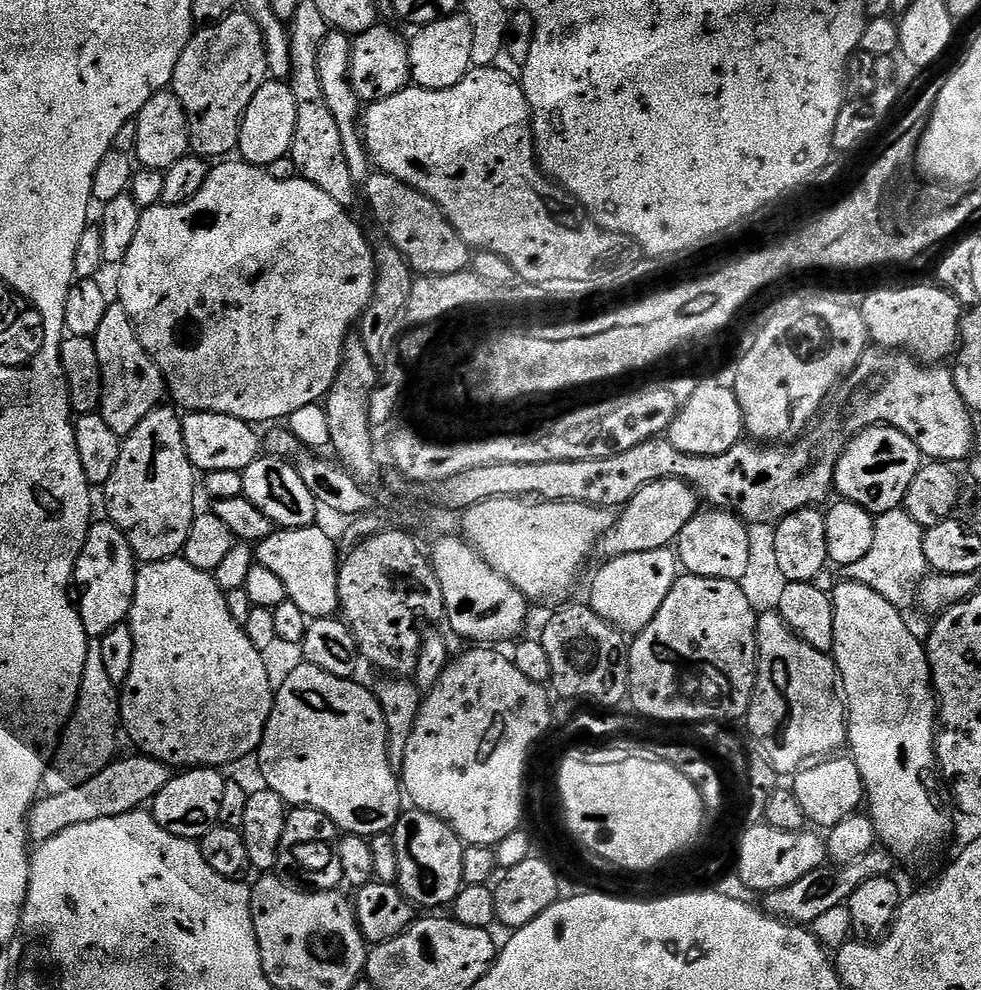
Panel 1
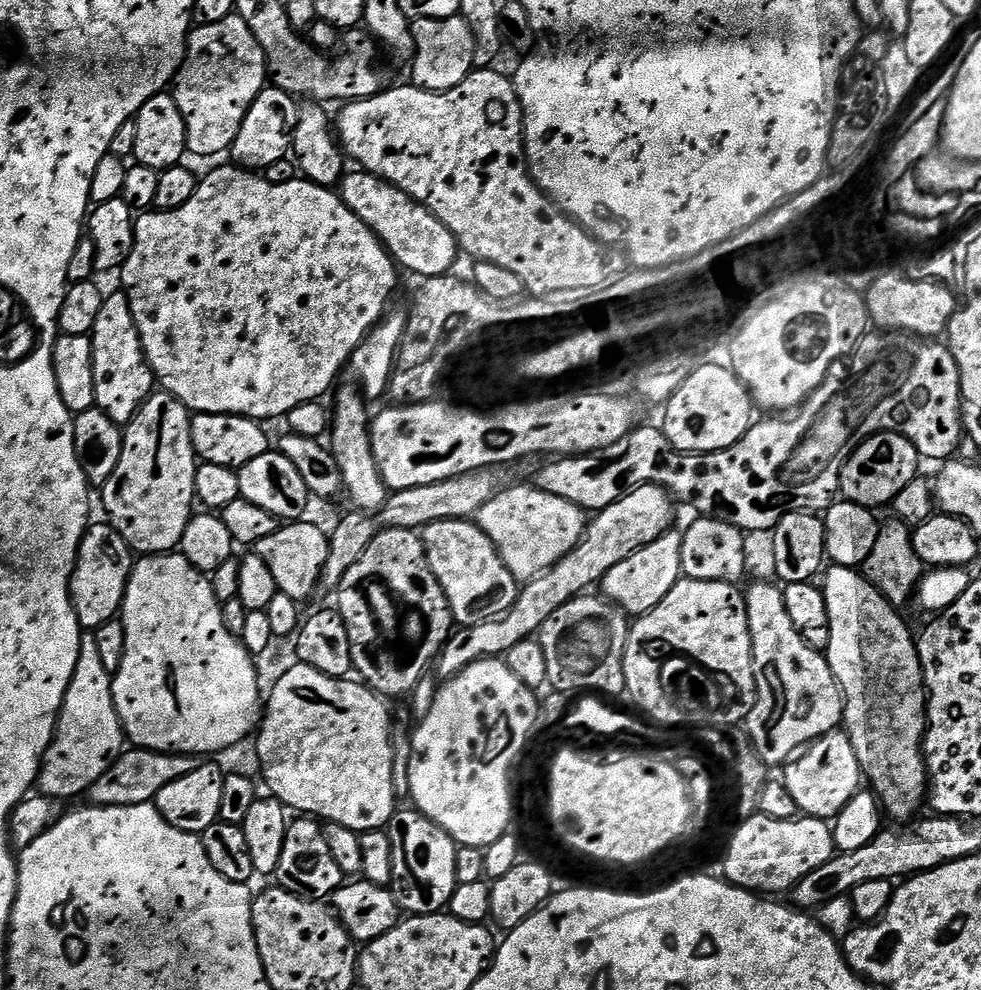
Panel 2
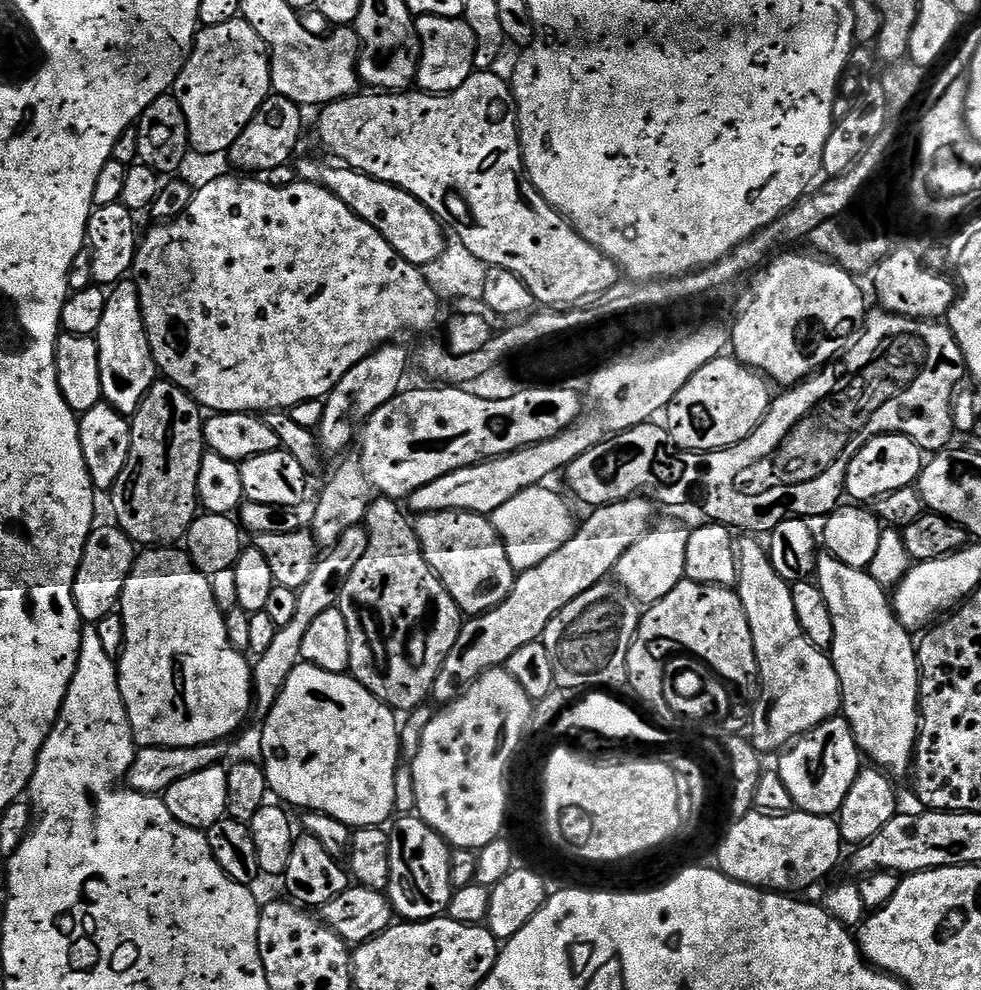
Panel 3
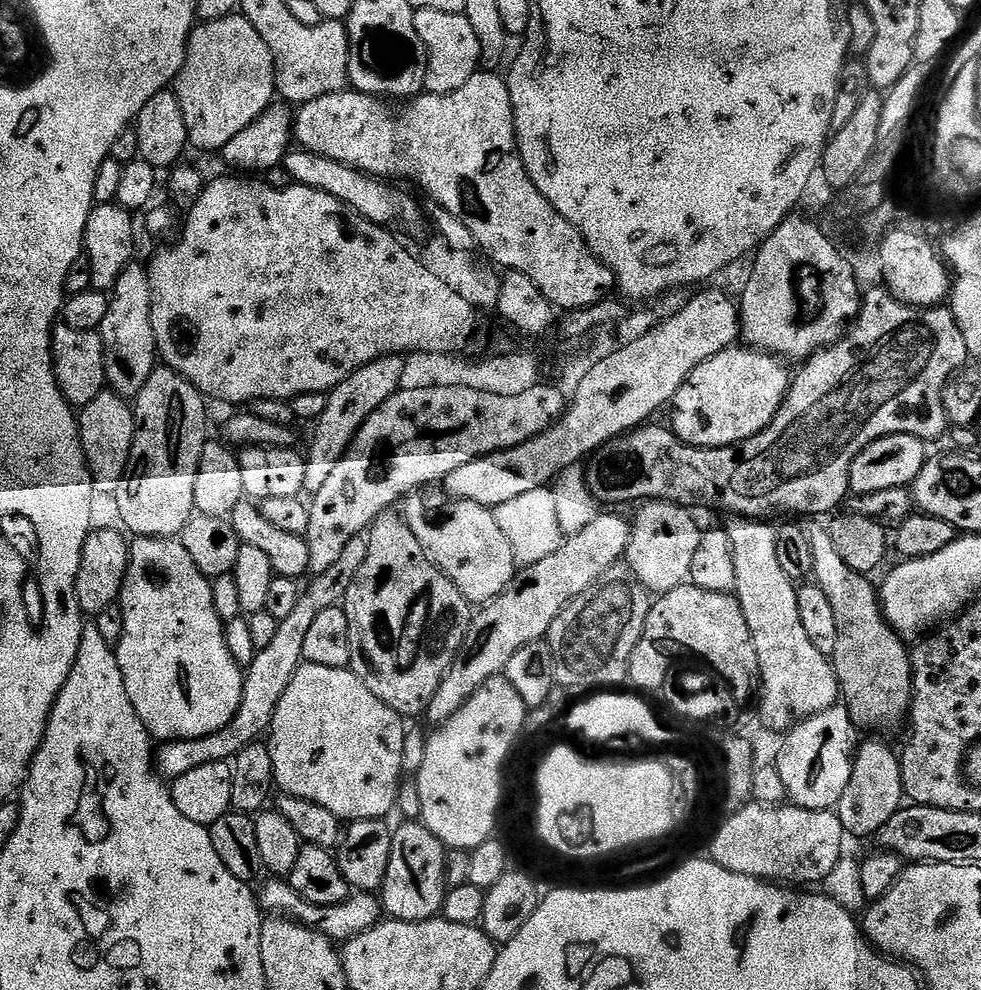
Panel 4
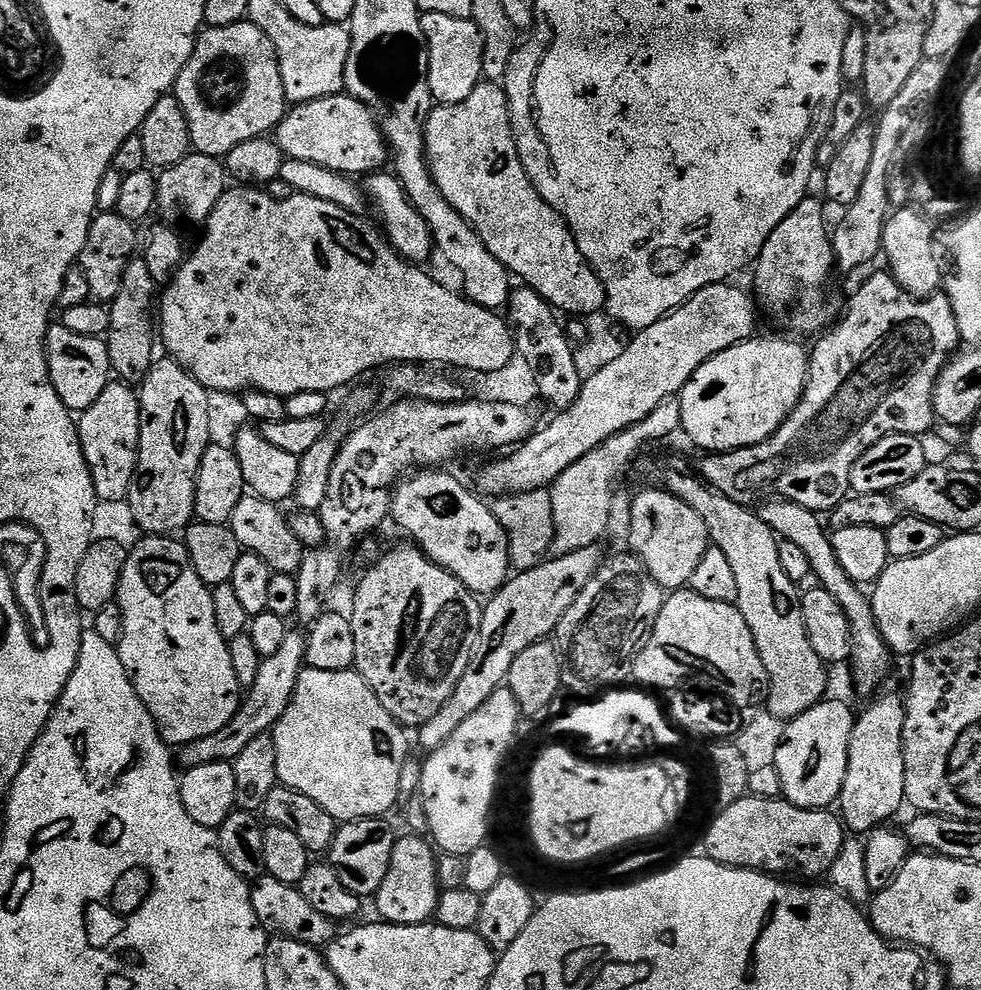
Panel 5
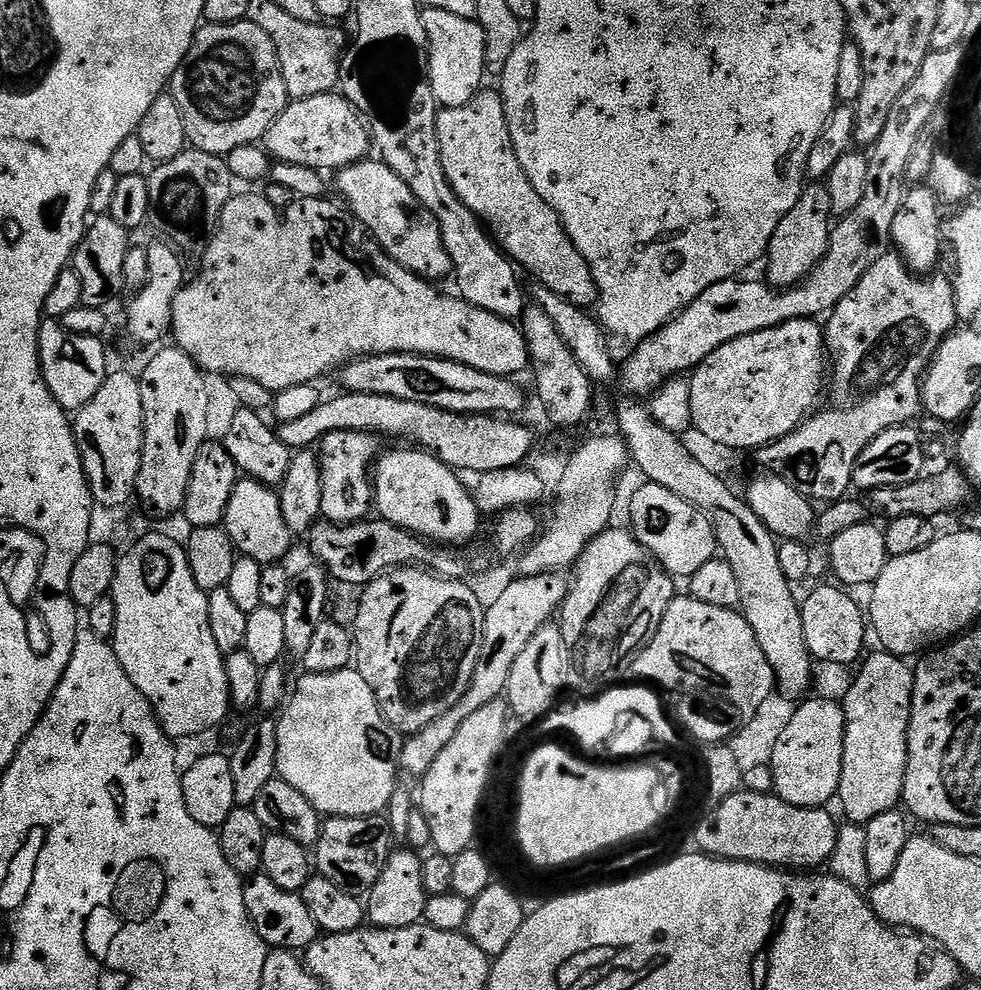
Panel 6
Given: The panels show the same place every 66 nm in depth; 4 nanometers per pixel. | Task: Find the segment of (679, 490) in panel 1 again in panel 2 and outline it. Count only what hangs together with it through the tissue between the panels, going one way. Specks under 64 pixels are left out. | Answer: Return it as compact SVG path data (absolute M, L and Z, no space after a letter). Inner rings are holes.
M643 484L633 492L627 492L618 502L606 506L587 521L584 536L558 563L540 576L527 581L519 589L514 606L498 620L461 627L453 631L438 657L438 672L441 677L451 678L469 668L474 662L500 658L518 642L535 637L540 628L566 602L587 593L591 584L599 585L611 568L618 566L630 554L642 550L650 542L662 538L673 527L673 497L667 488L656 484Z

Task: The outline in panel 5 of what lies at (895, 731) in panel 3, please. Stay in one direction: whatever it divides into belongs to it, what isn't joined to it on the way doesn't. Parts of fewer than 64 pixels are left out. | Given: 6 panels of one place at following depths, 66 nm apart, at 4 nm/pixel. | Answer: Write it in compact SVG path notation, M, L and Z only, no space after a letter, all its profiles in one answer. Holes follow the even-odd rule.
M779 498L769 499L764 506L765 508L759 509L758 512L762 522L766 522L766 526L771 528L777 537L796 543L805 552L806 558L810 558L812 576L820 579L817 580L819 587L826 589L834 598L834 602L838 602L838 606L842 606L842 610L850 622L850 634L852 635L852 655L850 657L852 680L864 698L871 697L881 687L879 684L887 678L888 671L892 668L892 659L894 659L892 649L880 636L876 619L872 613L871 599L865 593L863 596L860 593L863 592L861 585L855 584L846 574L846 570L842 570L842 566L834 554L834 546L829 533L827 531L824 533L824 528L820 525L821 517L817 513L806 510L806 506L798 506L794 502Z

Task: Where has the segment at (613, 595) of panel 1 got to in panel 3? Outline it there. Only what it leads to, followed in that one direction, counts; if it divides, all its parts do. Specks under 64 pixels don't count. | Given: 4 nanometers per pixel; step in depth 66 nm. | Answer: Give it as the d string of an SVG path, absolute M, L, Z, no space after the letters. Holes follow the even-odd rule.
M664 520L649 528L626 554L622 554L620 561L614 569L615 579L620 587L636 599L641 605L656 604L674 586L678 586L685 579L684 567L686 566L686 542L688 541L689 525L684 525L680 520ZM617 576L617 577L616 577Z

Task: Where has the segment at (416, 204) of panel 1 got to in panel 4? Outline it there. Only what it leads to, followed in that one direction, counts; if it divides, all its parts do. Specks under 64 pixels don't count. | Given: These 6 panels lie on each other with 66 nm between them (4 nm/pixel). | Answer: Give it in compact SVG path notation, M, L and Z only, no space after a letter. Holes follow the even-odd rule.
M303 150L289 151L282 166L288 171L293 182L318 190L322 194L330 194L345 208L380 228L385 230L401 228L404 232L416 232L426 224L425 213L424 216L420 213L419 206L402 189L391 188L388 185L391 183L369 176L366 172L360 172L356 168L339 164L325 156L315 156L312 152Z

